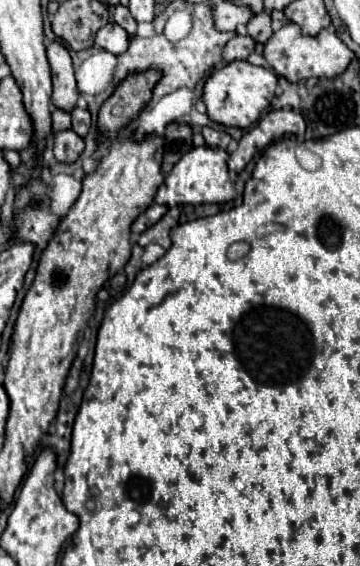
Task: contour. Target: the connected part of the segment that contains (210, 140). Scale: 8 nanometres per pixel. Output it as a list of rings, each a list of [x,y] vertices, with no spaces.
[[[201,127],[201,135],[205,137],[205,143],[209,147],[221,147],[221,149],[225,149],[229,145],[229,141],[231,141],[231,137],[227,133],[215,131],[211,127]]]

